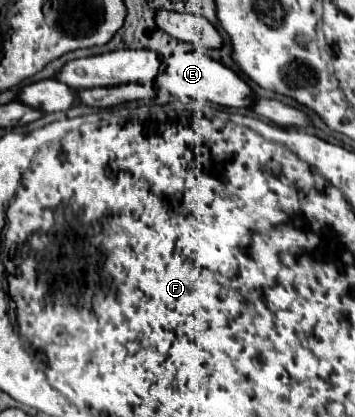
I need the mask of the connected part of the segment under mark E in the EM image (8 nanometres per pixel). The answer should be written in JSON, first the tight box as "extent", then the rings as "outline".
{"extent":[157,51,255,109],"outline":[[[197,51],[177,53],[173,57],[165,57],[163,63],[165,63],[163,73],[157,77],[157,87],[161,91],[169,91],[177,97],[185,95],[195,101],[211,101],[221,107],[233,107],[233,109],[243,109],[243,107],[249,109],[253,105],[255,99],[253,89],[235,71],[221,65],[219,61],[213,61],[203,53]]]}

